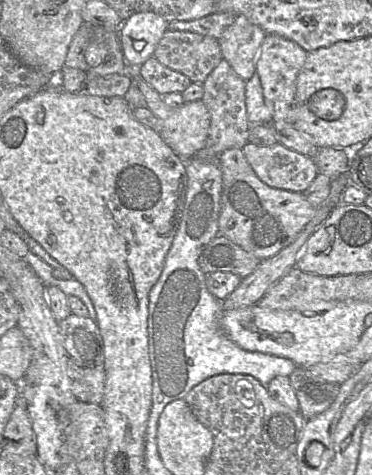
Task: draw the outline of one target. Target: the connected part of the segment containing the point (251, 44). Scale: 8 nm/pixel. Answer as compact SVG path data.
M236 16L218 40L222 58L244 81L252 78L256 69L256 57L266 36L258 25L250 23L244 16Z

